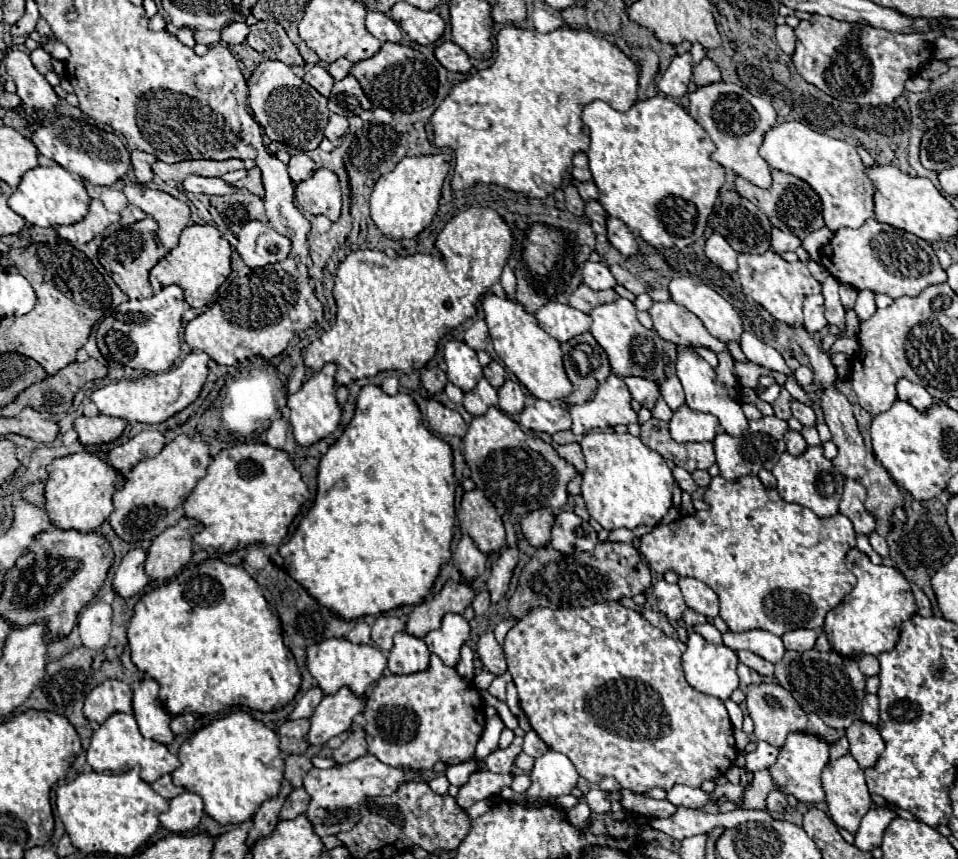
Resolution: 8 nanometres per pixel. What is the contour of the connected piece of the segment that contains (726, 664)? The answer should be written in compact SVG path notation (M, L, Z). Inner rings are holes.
M695 632L689 634L687 650L681 656L681 668L685 672L685 678L687 678L689 686L693 686L695 690L699 690L699 692L703 692L707 696L715 696L715 698L725 702L731 696L731 692L739 688L737 664L739 664L737 654L731 648L709 644L705 638L701 638Z

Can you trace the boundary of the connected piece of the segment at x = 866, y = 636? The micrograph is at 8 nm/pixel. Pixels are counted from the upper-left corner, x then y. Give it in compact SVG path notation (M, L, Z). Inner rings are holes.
M857 548L847 554L845 564L857 576L857 584L833 612L827 612L823 624L827 640L831 642L831 648L845 658L861 658L865 654L879 656L889 652L895 646L895 640L899 640L901 622L915 614L911 584L895 568L875 566Z

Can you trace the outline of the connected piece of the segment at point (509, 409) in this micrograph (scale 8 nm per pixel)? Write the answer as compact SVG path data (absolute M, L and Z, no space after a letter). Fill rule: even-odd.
M507 378L505 384L497 390L497 394L499 394L499 410L507 412L509 416L515 416L523 410L525 394L523 394L523 388L517 380Z

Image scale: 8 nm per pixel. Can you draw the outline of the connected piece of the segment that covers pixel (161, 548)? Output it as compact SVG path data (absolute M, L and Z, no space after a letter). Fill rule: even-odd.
M181 518L175 526L161 532L147 550L145 574L151 580L169 580L189 560L193 536L201 530L201 524L191 518Z

